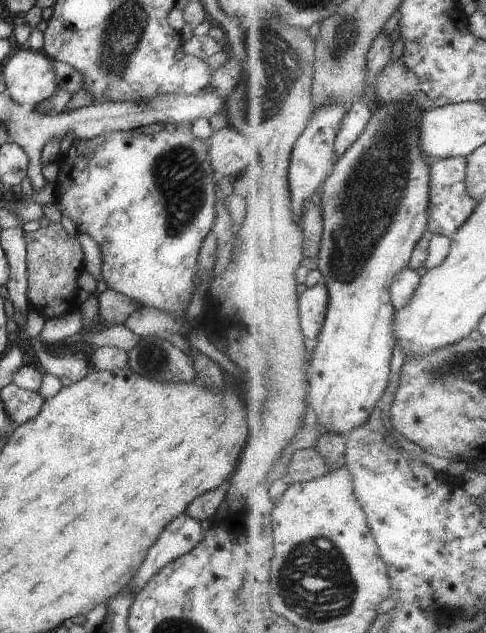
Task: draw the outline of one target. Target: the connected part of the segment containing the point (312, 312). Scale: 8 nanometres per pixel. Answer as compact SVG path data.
M316 285L306 289L299 298L303 333L310 342L316 342L327 321L330 293L327 286Z

